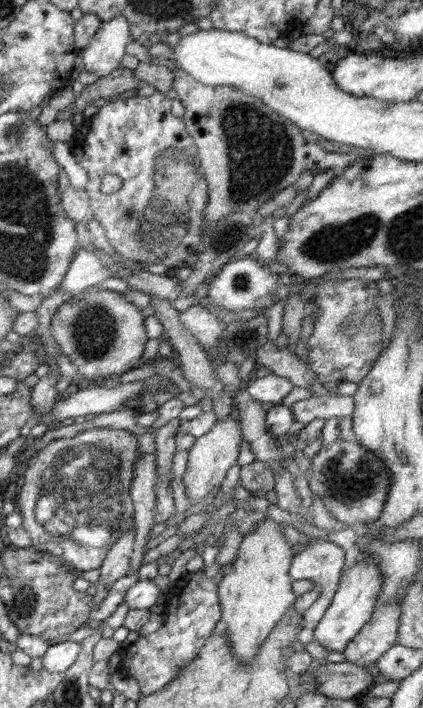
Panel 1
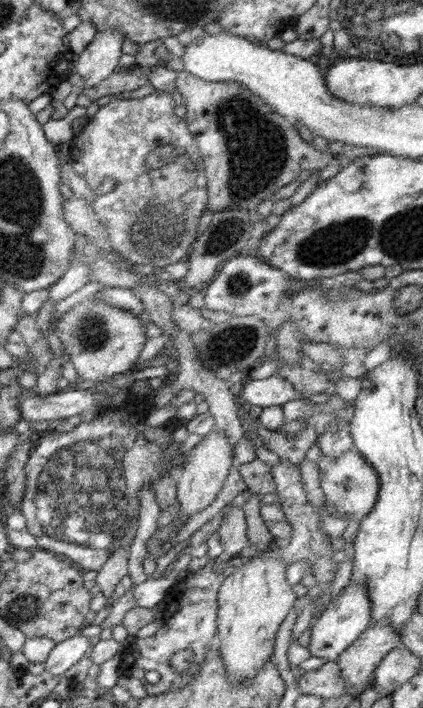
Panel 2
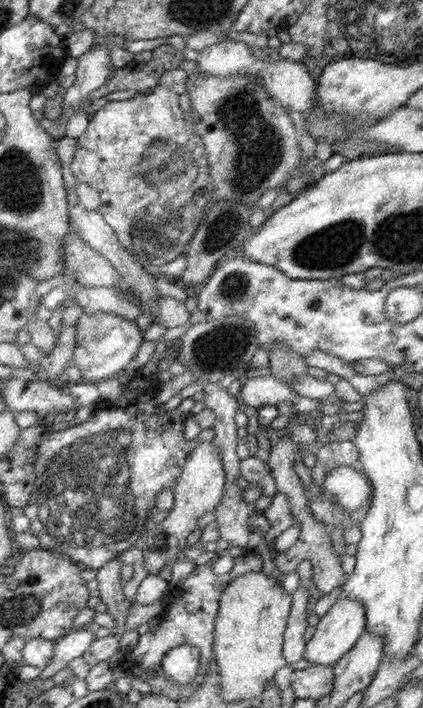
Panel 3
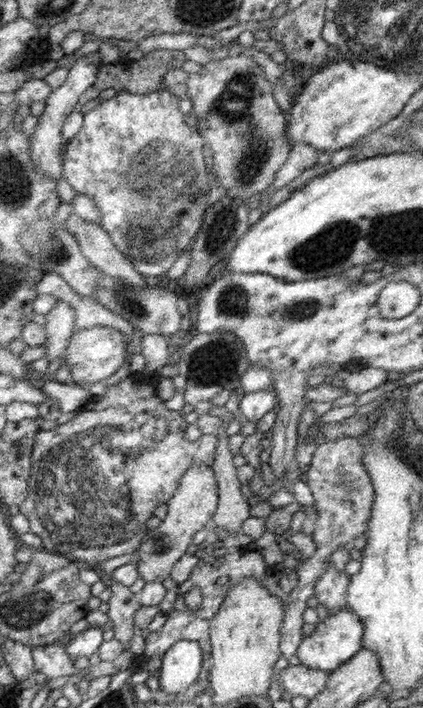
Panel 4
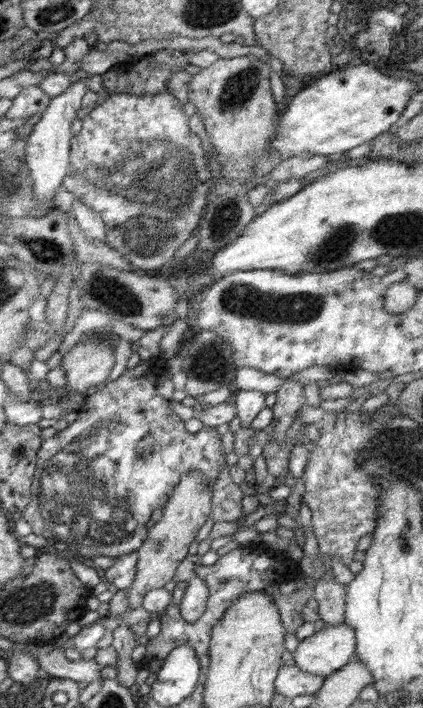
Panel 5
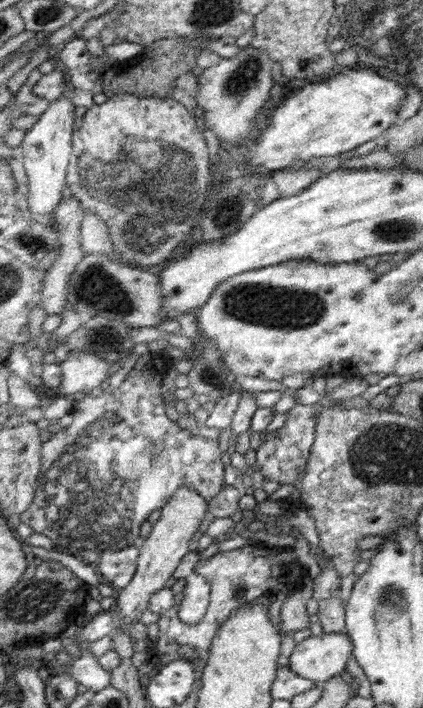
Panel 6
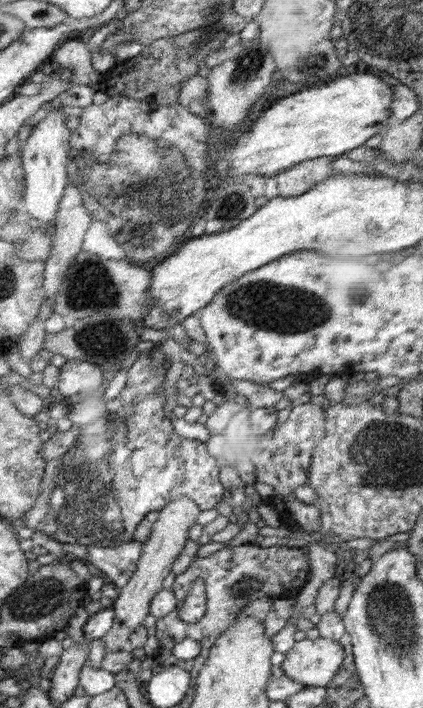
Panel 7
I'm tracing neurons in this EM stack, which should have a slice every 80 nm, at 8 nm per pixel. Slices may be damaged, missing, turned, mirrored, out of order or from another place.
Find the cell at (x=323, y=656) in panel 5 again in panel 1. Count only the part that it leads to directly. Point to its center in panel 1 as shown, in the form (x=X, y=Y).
(x=358, y=594)

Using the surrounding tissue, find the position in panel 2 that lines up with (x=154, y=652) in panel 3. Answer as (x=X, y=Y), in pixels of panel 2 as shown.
(x=155, y=656)

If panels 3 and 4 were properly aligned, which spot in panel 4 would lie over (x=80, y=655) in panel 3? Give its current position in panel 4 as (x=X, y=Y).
(x=85, y=658)

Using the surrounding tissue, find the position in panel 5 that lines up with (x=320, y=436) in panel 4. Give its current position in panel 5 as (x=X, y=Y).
(x=319, y=433)

